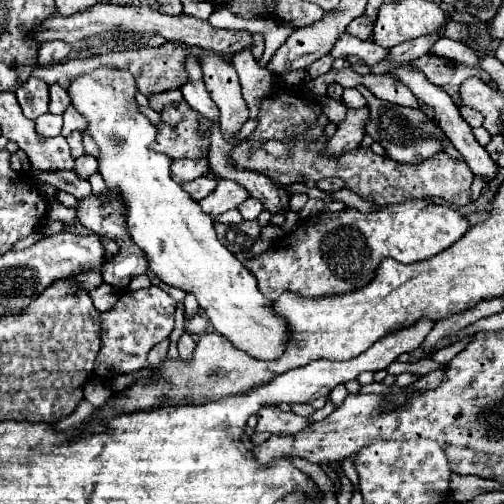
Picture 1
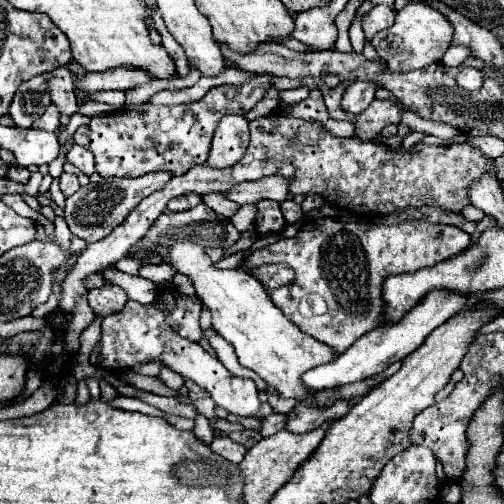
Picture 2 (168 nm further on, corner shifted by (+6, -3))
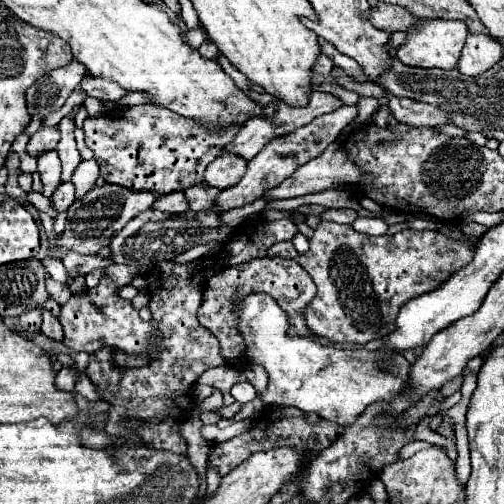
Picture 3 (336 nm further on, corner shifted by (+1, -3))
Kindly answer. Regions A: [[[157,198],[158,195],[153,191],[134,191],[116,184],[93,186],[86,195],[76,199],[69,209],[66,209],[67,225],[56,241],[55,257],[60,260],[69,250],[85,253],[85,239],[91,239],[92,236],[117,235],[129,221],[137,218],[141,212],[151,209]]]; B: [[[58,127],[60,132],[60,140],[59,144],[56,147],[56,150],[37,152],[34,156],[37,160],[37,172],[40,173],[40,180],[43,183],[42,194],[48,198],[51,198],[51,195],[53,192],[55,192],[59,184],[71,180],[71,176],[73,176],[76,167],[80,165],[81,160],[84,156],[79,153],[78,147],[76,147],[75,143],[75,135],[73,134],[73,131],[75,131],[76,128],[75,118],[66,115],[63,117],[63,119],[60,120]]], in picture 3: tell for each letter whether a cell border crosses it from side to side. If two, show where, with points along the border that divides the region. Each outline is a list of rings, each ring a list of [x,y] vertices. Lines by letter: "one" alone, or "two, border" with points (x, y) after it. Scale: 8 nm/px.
A: one
B: two, border (56, 149), (61, 166), (60, 179), (62, 181)

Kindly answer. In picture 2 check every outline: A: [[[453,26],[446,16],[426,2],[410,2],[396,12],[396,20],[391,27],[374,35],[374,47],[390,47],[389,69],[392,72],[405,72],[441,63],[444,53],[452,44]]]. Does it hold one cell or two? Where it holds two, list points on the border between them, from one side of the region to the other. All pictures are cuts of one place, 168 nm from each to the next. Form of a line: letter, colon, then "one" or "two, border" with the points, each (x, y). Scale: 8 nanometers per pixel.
A: one

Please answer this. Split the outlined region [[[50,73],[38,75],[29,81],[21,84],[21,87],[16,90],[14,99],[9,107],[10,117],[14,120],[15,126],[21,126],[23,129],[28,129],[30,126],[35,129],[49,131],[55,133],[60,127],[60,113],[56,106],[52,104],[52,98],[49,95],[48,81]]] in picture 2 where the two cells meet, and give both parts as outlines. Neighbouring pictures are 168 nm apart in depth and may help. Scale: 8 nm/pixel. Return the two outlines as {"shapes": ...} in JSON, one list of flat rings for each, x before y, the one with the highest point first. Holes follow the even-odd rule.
{"shapes":[[[50,73,38,75,25,81,16,90,9,107,9,114,15,126,28,129,52,104,48,88,49,78]],[[50,104,43,115,32,123,33,128,55,133,60,127,60,113,54,104]]]}

